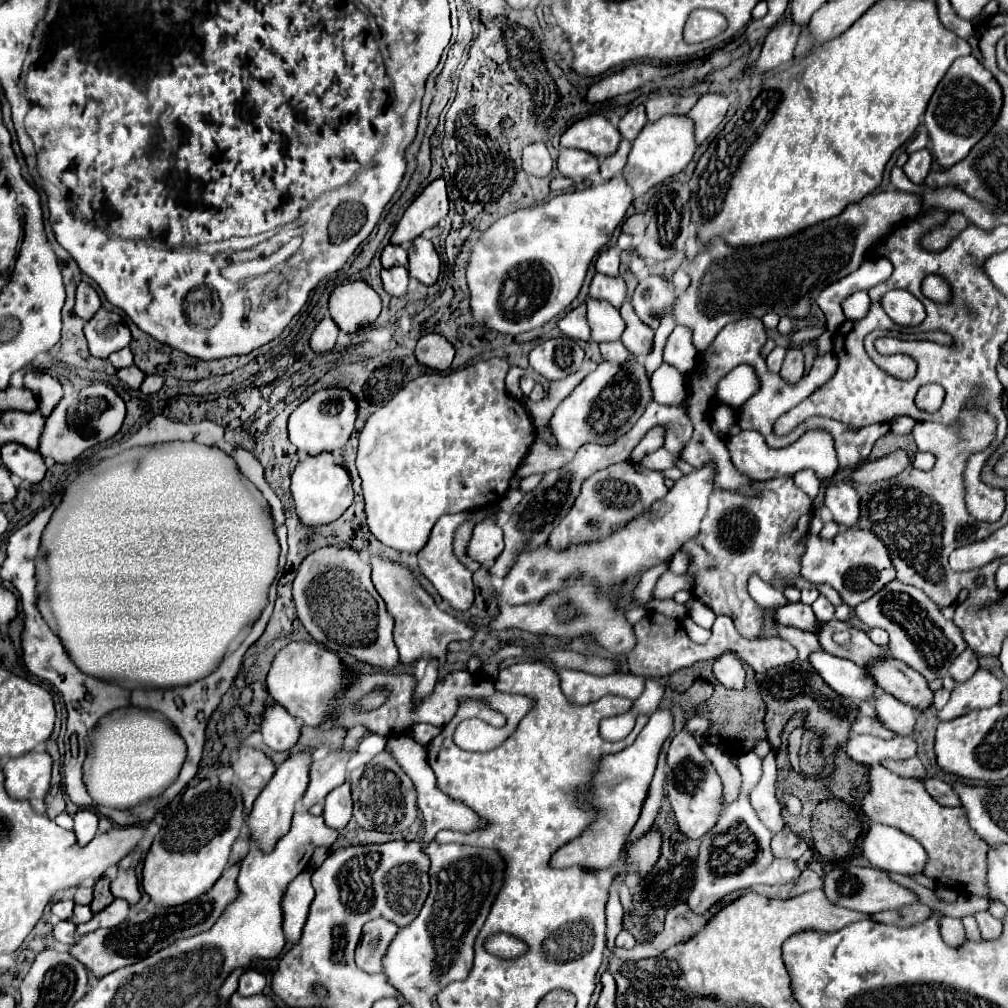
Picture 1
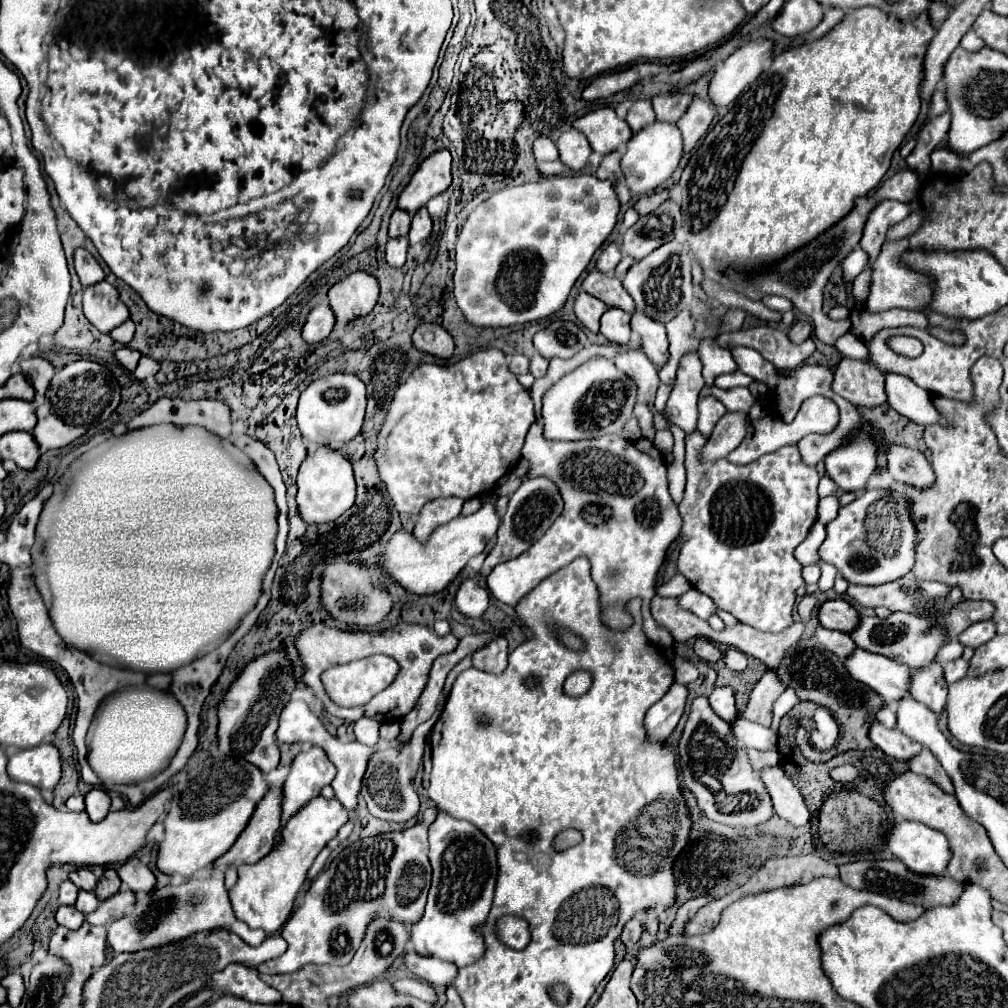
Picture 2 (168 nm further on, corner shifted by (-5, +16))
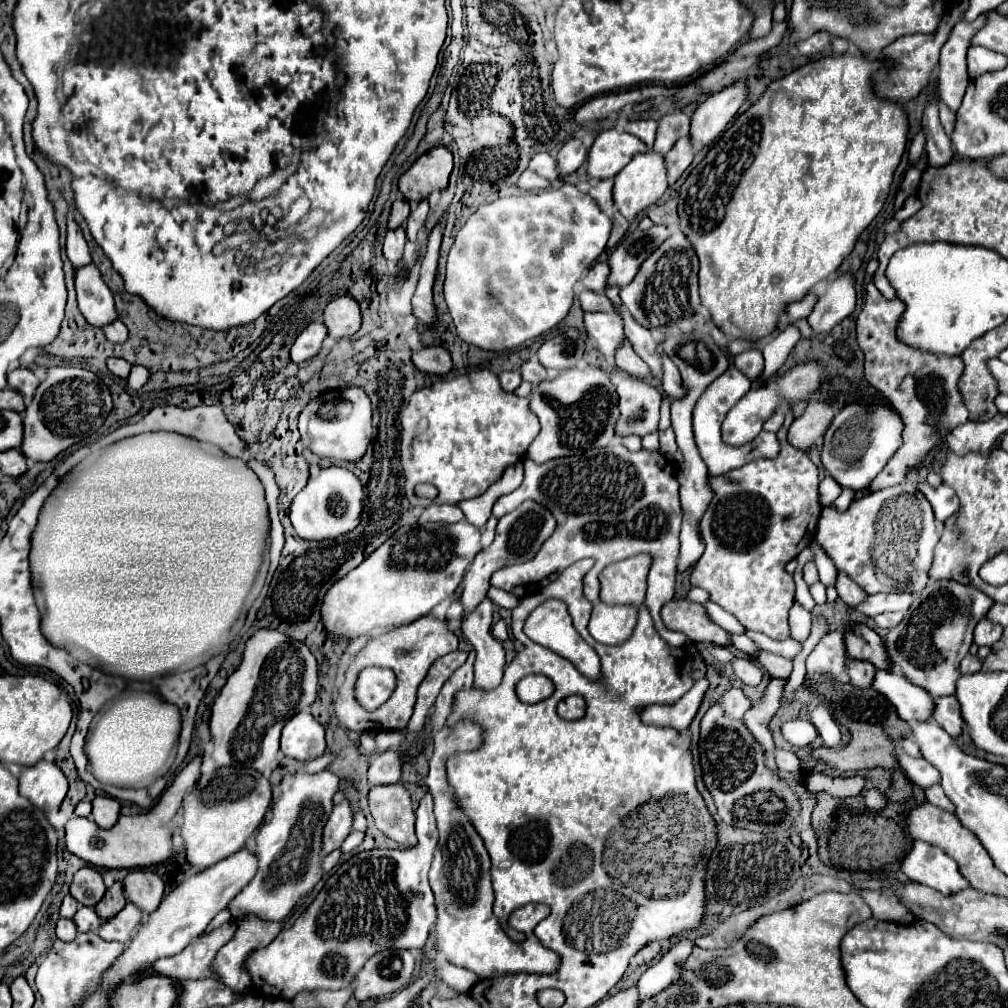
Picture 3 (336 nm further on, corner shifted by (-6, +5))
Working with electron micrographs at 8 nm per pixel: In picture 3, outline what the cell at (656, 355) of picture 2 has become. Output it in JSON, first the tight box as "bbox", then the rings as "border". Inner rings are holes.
{"bbox":[661,355,687,399],"border":[[[663,355],[663,379],[661,379],[663,391],[671,397],[671,399],[683,399],[687,395],[679,369],[675,367],[675,363],[671,359],[667,359],[667,355]]]}

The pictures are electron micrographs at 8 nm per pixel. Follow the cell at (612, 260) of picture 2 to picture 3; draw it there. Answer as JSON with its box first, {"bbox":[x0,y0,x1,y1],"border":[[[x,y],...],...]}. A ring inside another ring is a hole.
{"bbox":[581,263,609,293],"border":[[[593,263],[585,277],[581,279],[583,287],[589,289],[589,291],[597,291],[597,293],[603,293],[605,285],[607,285],[607,277],[609,277],[609,265],[607,263]]]}

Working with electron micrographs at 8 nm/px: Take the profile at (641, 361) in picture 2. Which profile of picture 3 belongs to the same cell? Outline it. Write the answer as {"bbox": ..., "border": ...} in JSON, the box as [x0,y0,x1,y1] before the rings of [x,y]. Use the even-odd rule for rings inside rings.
{"bbox":[617,377,661,435],"border":[[[625,377],[617,385],[619,395],[619,419],[617,419],[617,435],[647,435],[657,431],[659,423],[659,405],[661,395],[659,391],[643,379]]]}

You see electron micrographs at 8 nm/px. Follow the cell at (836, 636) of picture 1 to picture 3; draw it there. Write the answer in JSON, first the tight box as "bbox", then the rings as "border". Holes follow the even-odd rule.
{"bbox":[885,579,993,699],"border":[[[929,579],[927,587],[917,595],[909,607],[909,613],[903,617],[903,621],[889,631],[885,639],[887,653],[893,661],[893,671],[901,671],[911,683],[927,689],[935,699],[945,695],[955,695],[955,681],[959,679],[959,663],[969,653],[969,647],[973,643],[973,627],[987,615],[989,607],[993,605],[993,599],[985,595],[983,591],[977,591],[975,587],[957,583],[953,579]]]}

